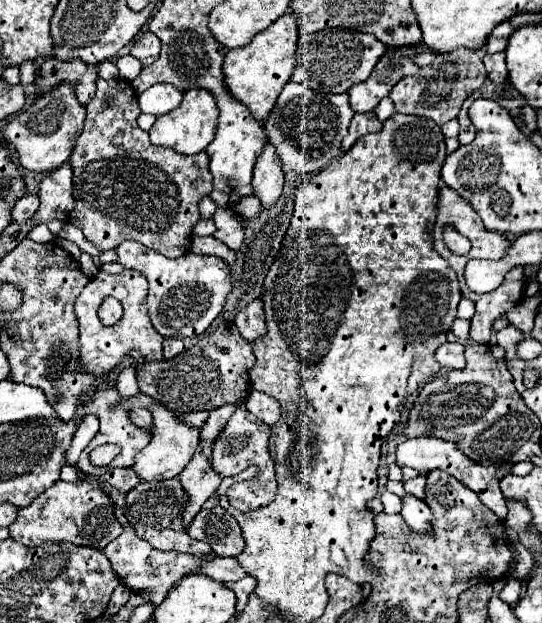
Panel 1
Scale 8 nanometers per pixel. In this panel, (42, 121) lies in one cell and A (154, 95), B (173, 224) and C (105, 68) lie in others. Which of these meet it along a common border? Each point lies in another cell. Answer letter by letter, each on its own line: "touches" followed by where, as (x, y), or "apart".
A: apart
B: touches (80, 134)
C: apart

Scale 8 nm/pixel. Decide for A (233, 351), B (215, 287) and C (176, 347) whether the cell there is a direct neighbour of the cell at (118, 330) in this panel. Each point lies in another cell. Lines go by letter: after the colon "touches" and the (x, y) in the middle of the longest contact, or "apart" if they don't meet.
A: touches (153, 360)
B: touches (146, 301)
C: touches (162, 348)

